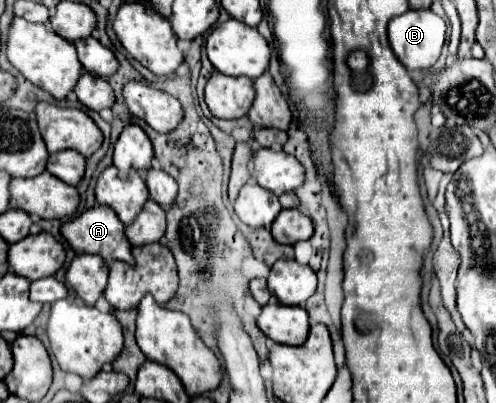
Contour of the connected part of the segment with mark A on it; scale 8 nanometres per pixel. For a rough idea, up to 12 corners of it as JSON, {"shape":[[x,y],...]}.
{"shape":[[108,206],[62,224],[76,254],[134,264],[124,224]]}

